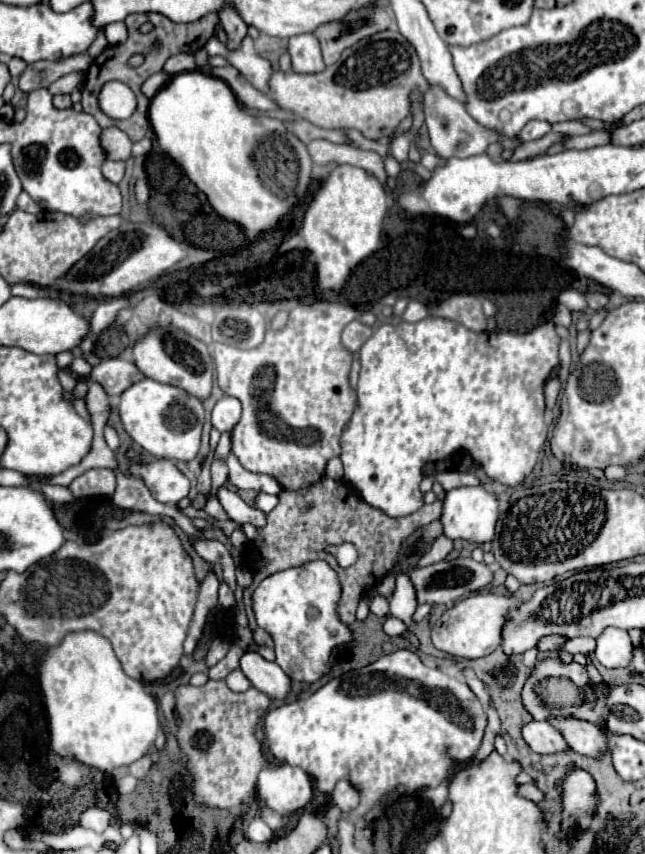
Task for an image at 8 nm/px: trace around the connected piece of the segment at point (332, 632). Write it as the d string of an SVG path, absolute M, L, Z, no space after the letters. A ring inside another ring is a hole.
M309 561L265 577L253 591L253 613L261 629L273 639L277 665L299 683L315 683L329 673L329 655L341 643L353 639L349 625L341 621L337 605L341 599L339 575L325 561Z

